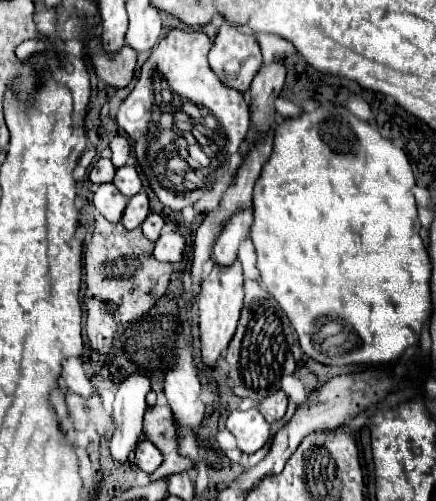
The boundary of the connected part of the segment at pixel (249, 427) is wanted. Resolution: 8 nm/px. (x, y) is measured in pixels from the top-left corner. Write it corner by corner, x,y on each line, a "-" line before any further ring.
257,408
235,410
227,418
227,430
237,438
237,446
245,454
253,454
269,440
271,426
265,422

